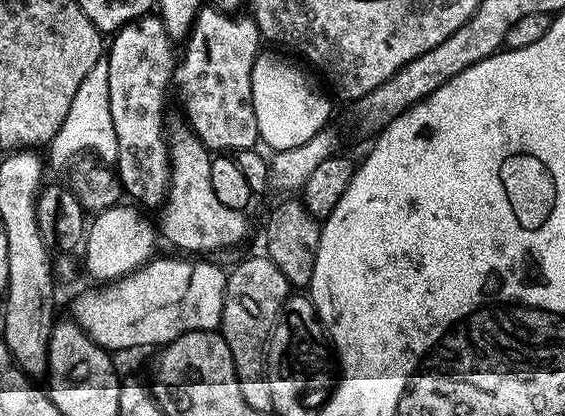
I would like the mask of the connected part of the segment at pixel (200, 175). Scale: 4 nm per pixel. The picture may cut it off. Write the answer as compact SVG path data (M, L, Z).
M181 126L168 136L168 167L170 187L166 189L166 203L161 205L160 236L170 244L183 248L186 254L212 254L230 248L246 236L245 211L228 210L216 199L212 190L211 149L189 127Z

